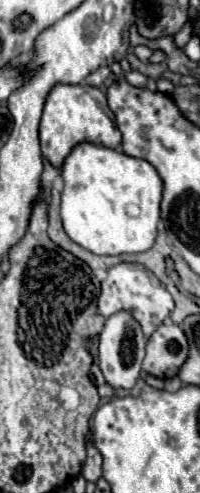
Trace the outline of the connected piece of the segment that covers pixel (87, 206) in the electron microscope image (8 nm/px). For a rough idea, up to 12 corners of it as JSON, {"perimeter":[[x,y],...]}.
{"perimeter":[[77,144],[61,174],[67,236],[93,254],[155,244],[163,182]]}

